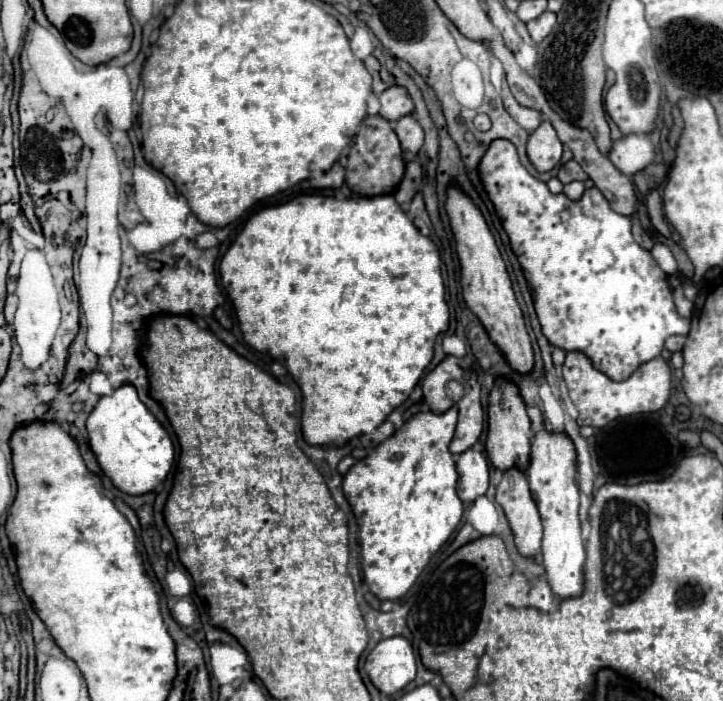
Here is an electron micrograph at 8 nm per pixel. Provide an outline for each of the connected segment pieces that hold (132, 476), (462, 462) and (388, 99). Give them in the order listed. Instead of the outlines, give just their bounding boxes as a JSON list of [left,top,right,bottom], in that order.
[[87,385,175,495],[457,449,489,505],[379,85,413,121]]

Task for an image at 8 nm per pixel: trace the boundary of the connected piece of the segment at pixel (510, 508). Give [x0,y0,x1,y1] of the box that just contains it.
[495,469,543,557]

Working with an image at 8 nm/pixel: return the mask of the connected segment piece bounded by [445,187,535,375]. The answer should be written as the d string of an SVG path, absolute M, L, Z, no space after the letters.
M449 187L445 207L447 207L447 215L451 221L453 235L455 235L457 255L461 261L461 289L463 289L463 299L465 299L467 307L479 317L489 339L497 345L497 349L501 351L501 355L505 357L509 367L521 375L531 373L533 365L535 365L531 337L527 333L519 303L515 299L505 263L501 259L501 253L495 245L495 239L493 239L481 211L459 187Z

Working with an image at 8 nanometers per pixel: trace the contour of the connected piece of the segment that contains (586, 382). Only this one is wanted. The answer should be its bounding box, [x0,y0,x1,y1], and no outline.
[563,351,671,429]

